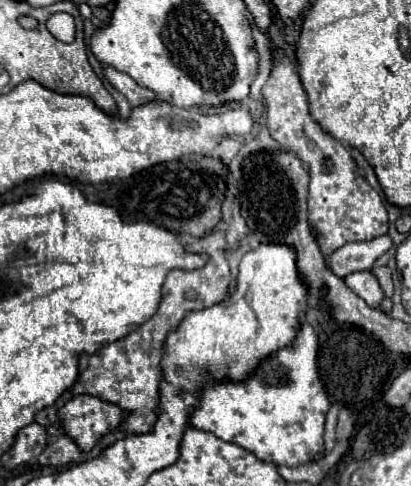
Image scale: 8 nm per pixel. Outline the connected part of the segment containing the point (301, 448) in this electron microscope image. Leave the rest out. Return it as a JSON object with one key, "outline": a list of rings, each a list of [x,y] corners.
{"outline":[[[302,323],[294,345],[280,349],[242,383],[216,383],[202,391],[200,405],[190,415],[190,425],[216,437],[242,445],[258,459],[296,467],[322,451],[324,421],[330,409],[316,367],[318,339],[308,323]]]}

